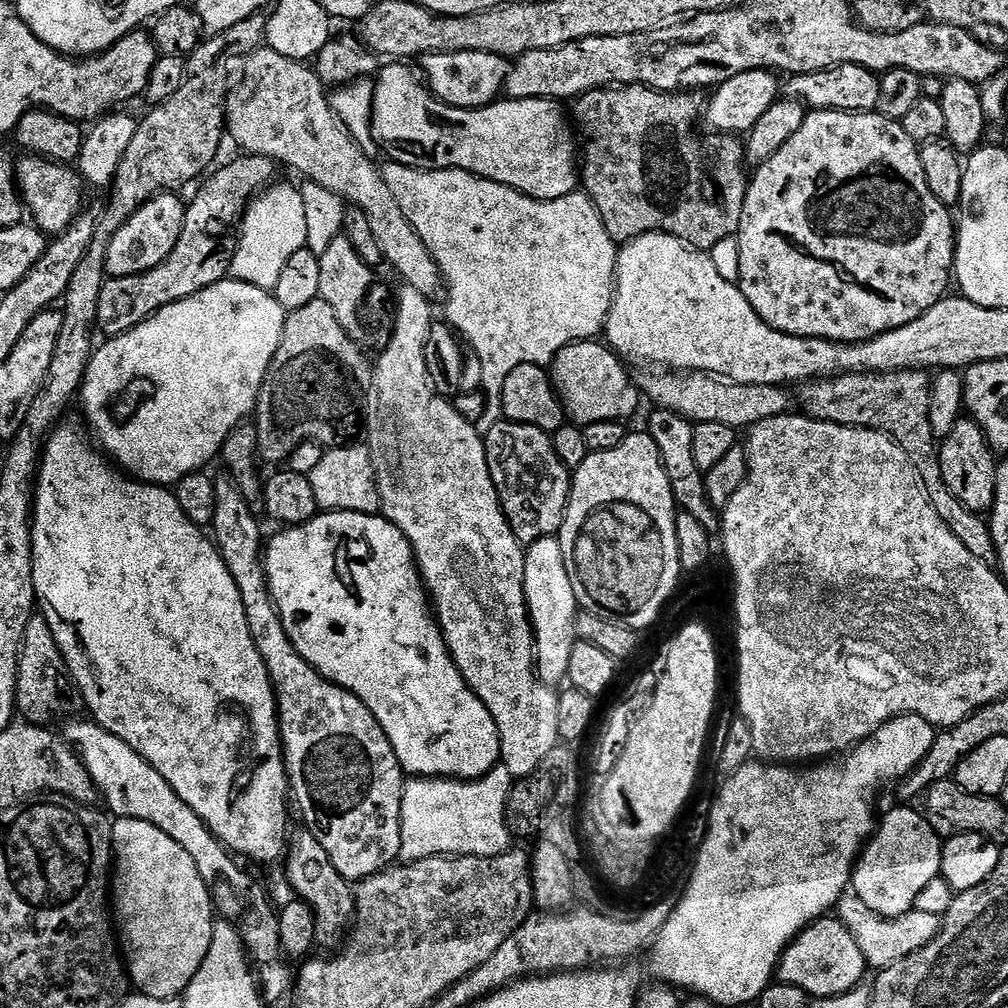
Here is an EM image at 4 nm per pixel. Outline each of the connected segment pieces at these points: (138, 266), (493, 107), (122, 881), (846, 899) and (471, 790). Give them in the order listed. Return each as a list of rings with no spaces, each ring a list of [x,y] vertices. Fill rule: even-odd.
[[[160,193],[141,206],[110,242],[105,262],[111,278],[130,277],[146,272],[168,258],[180,238],[185,220],[186,204],[177,193]]]
[[[402,62],[389,63],[379,71],[375,81],[372,136],[375,143],[388,152],[391,161],[418,170],[460,169],[542,201],[575,193],[580,182],[578,142],[559,101],[504,98],[475,110],[452,107],[435,97],[419,73],[406,66],[409,65]]]
[[[117,819],[112,826],[112,851],[114,853],[114,875],[110,880],[110,908],[114,913],[114,928],[118,933],[118,944],[122,949],[123,959],[126,961],[131,983],[135,987],[137,984],[140,987],[137,989],[150,998],[180,996],[188,989],[188,983],[192,981],[194,974],[198,974],[198,970],[210,950],[214,923],[214,915],[212,916],[214,901],[208,890],[208,884],[202,878],[202,874],[198,874],[198,866],[194,866],[194,858],[190,858],[190,854],[186,854],[186,850],[182,850],[182,846],[178,846],[178,842],[174,842],[174,838],[170,838],[170,834],[162,834],[162,830],[158,830],[158,826],[150,826],[150,822]]]
[[[846,894],[840,899],[838,919],[846,926],[846,930],[850,930],[850,934],[854,934],[854,942],[858,942],[862,948],[862,954],[872,970],[894,966],[894,962],[902,962],[902,958],[925,948],[938,935],[942,923],[939,916],[915,910],[907,912],[905,916],[880,916],[854,894]]]
[[[503,762],[478,780],[451,778],[412,778],[404,785],[402,798],[402,850],[400,860],[415,862],[431,856],[500,856],[514,840],[508,830],[508,797],[513,795],[514,777]]]

